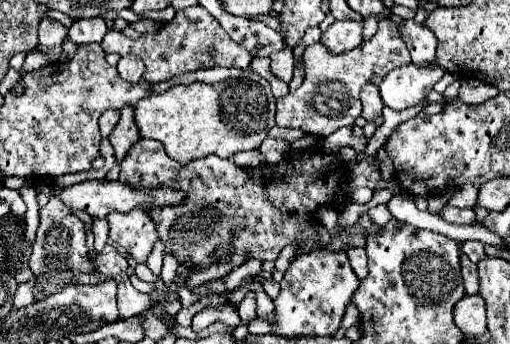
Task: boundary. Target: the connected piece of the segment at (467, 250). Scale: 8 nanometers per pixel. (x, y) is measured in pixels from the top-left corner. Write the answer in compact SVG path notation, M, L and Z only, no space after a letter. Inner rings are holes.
M468 240L468 242L464 242L464 254L474 262L474 264L478 264L480 262L480 258L484 260L486 258L486 252L484 252L484 246L480 244L480 242L472 242L472 240Z

